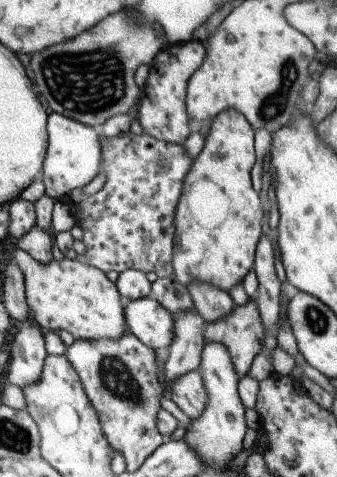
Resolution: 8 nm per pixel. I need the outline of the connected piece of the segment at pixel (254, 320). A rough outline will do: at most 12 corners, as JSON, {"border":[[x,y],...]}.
{"border":[[254,300],[205,323],[204,343],[224,344],[238,379],[265,334]]}

